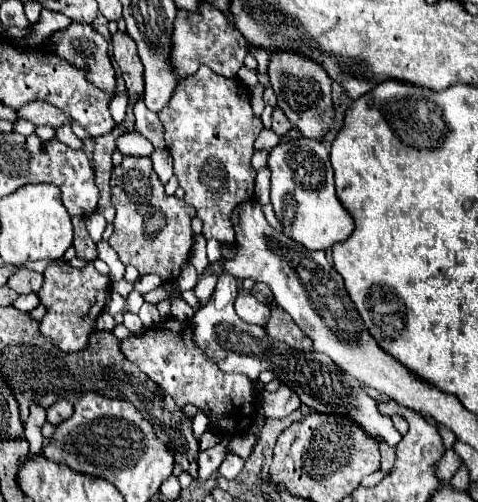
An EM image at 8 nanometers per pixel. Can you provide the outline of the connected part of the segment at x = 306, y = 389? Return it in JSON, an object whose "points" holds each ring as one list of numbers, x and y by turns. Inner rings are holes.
{"points":[[221,273,215,291,211,293,207,305,203,305,199,311,195,311,191,325,195,331,197,345,219,365,221,371,227,373,241,373,249,379,257,379,261,371,275,371,277,375,295,375,295,381,299,383,299,399,303,405,315,409,317,413,337,413,353,419,353,423,361,425,365,433,377,437,379,441,385,441,389,447,395,447,401,439,399,431,393,427,391,417,383,415,377,407,377,401,369,397,363,389,363,383,355,377,349,377,343,369,337,369,325,353,311,351,299,351,291,349,289,345,283,345,281,341,269,339,263,327,245,323,237,317,233,305,237,297,237,279,229,273]]}

